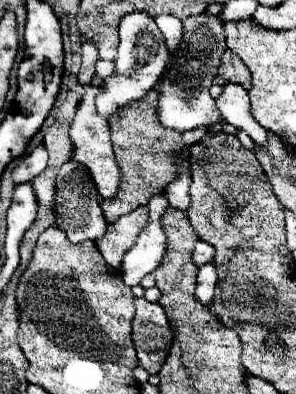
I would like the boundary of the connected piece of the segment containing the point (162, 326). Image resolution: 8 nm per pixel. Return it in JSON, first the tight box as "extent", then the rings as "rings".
{"extent":[132,297,172,375],"rings":[[[136,297],[134,305],[136,315],[132,321],[132,341],[138,363],[146,367],[150,375],[156,375],[168,357],[172,329],[160,303],[150,303],[144,297]]]}

